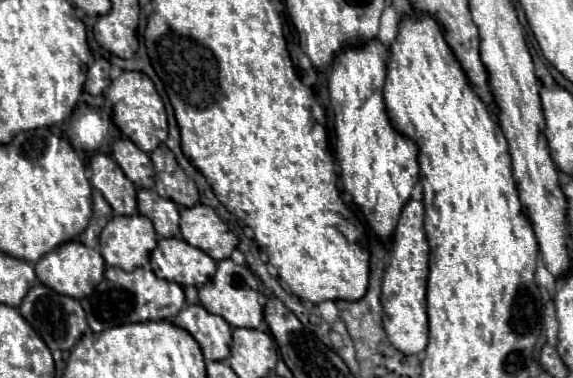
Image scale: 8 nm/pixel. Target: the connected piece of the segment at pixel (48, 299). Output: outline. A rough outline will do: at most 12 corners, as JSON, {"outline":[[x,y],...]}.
{"outline":[[36,284],[18,310],[50,350],[88,328],[80,302]]}

